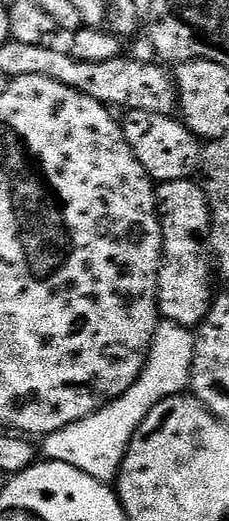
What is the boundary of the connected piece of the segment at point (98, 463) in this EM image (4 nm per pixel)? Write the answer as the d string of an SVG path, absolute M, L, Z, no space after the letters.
M160 321L159 327L155 329L151 351L147 354L147 362L135 383L122 396L113 399L100 410L94 410L89 416L57 432L42 435L42 457L48 462L69 464L99 482L114 483L118 479L119 468L125 460L129 444L137 428L141 428L145 416L149 416L149 412L153 412L161 400L182 394L190 387L194 351L195 334L188 327L176 322Z

